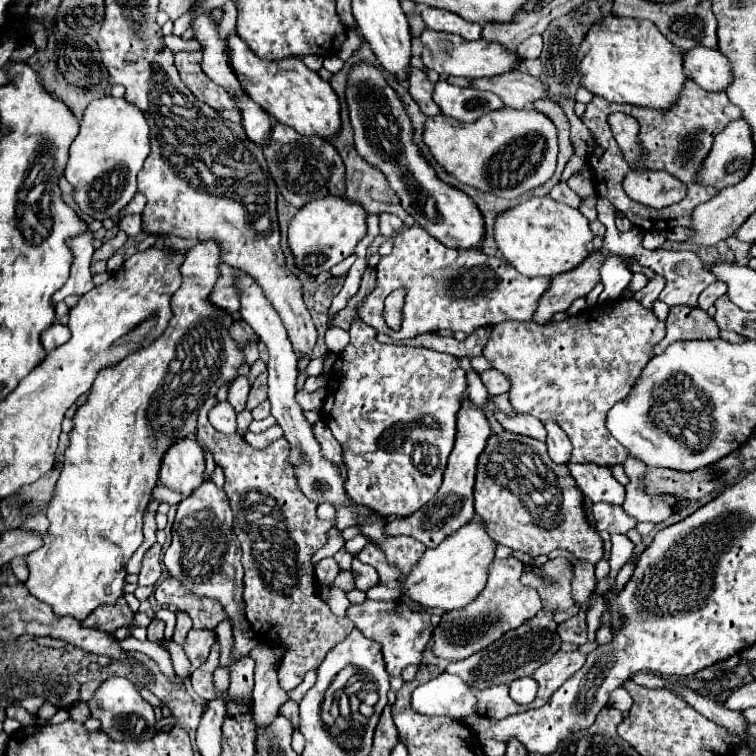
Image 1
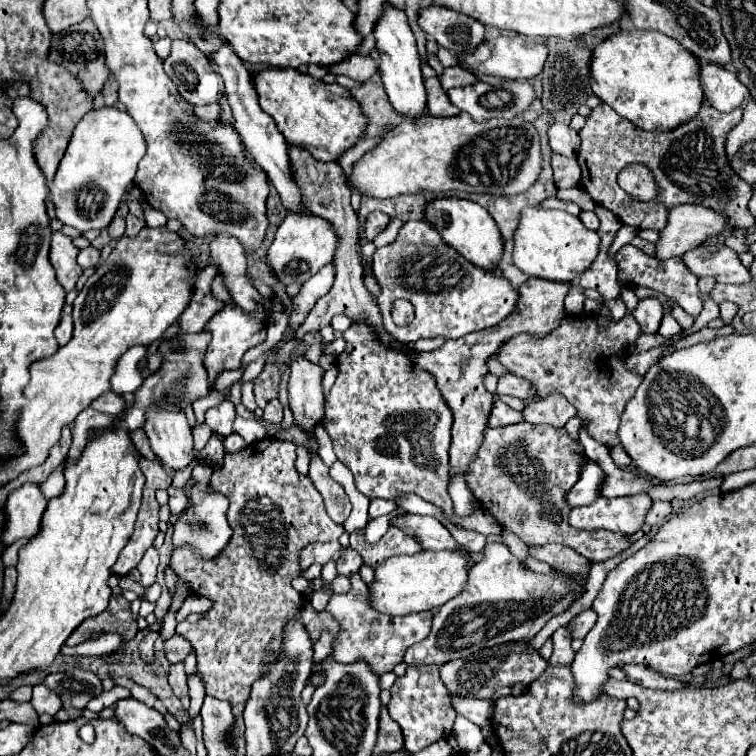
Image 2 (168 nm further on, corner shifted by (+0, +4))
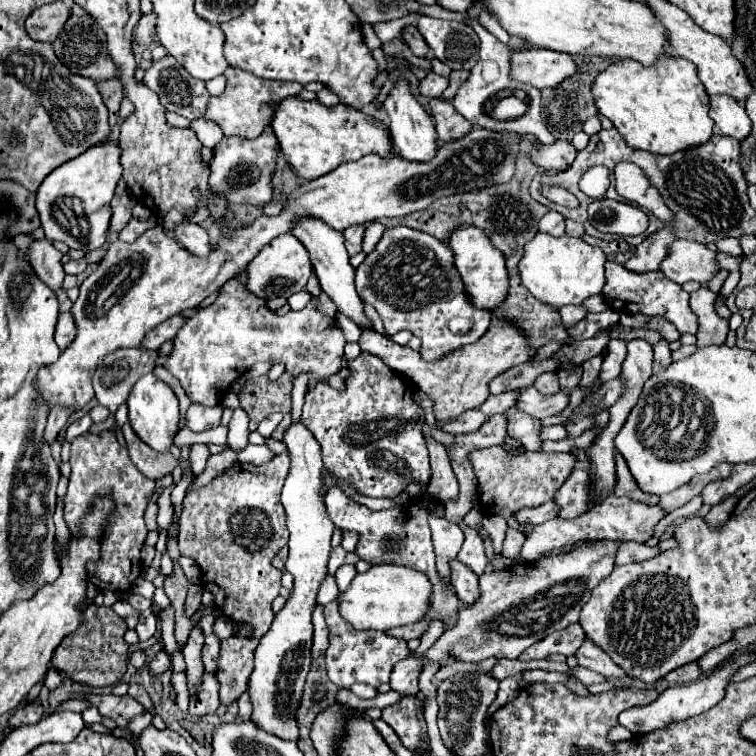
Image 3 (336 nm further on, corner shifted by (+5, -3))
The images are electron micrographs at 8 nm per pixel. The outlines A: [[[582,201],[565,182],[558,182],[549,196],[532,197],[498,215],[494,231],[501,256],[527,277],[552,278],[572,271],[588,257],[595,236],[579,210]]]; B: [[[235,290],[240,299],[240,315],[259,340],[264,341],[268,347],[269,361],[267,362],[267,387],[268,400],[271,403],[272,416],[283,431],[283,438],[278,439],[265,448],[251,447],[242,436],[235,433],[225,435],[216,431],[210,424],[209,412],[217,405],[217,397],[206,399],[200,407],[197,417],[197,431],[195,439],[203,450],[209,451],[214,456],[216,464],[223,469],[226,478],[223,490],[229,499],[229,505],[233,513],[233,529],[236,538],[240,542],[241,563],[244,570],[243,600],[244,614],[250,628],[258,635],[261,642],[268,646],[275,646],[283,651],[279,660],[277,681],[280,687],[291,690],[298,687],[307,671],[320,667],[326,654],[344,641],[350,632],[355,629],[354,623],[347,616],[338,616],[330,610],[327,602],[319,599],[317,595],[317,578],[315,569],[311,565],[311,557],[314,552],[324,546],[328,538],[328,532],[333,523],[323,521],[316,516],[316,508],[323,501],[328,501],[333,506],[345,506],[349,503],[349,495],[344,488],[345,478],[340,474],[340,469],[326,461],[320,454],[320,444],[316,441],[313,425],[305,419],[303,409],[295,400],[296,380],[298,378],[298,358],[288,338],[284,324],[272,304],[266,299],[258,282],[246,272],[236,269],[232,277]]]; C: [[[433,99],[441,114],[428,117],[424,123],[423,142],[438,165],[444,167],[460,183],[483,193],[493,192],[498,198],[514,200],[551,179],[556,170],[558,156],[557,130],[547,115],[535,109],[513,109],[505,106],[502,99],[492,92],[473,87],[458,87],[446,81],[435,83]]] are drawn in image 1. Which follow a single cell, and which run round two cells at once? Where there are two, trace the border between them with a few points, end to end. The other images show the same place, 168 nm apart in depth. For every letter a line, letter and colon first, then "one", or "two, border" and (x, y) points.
A: two, border (548, 196), (563, 204), (578, 209)
B: two, border (283, 438), (288, 441), (290, 447), (288, 462), (292, 466), (297, 485), (317, 504)
C: two, border (505, 106), (482, 114), (474, 121), (467, 122), (448, 117), (443, 113), (441, 114)

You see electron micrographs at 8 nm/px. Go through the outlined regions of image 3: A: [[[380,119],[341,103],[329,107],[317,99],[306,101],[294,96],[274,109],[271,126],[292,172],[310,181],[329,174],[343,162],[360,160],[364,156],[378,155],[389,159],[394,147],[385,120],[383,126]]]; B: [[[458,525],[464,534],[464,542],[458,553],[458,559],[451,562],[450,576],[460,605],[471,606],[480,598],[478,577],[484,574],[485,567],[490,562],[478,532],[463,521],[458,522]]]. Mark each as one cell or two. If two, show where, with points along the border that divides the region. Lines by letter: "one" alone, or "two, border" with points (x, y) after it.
A: one
B: two, border (457, 561), (460, 561), (477, 577)

